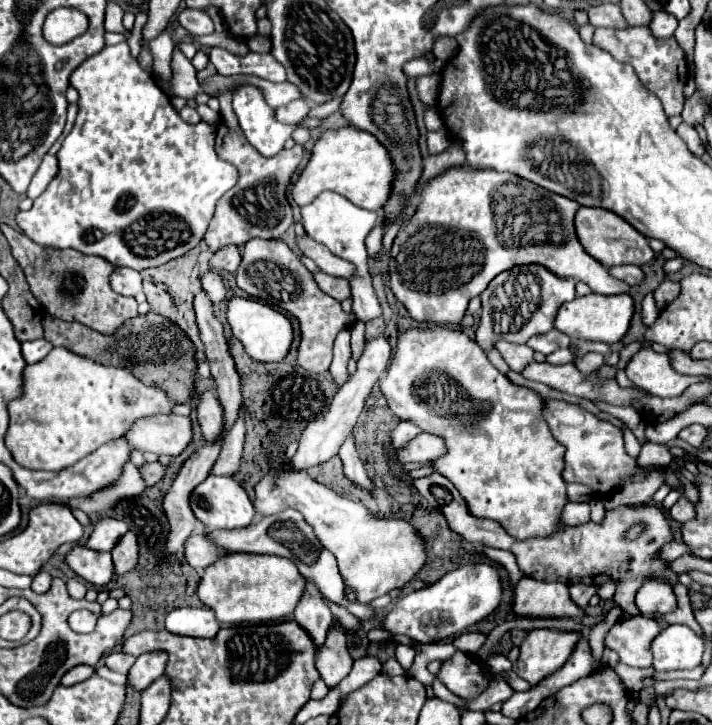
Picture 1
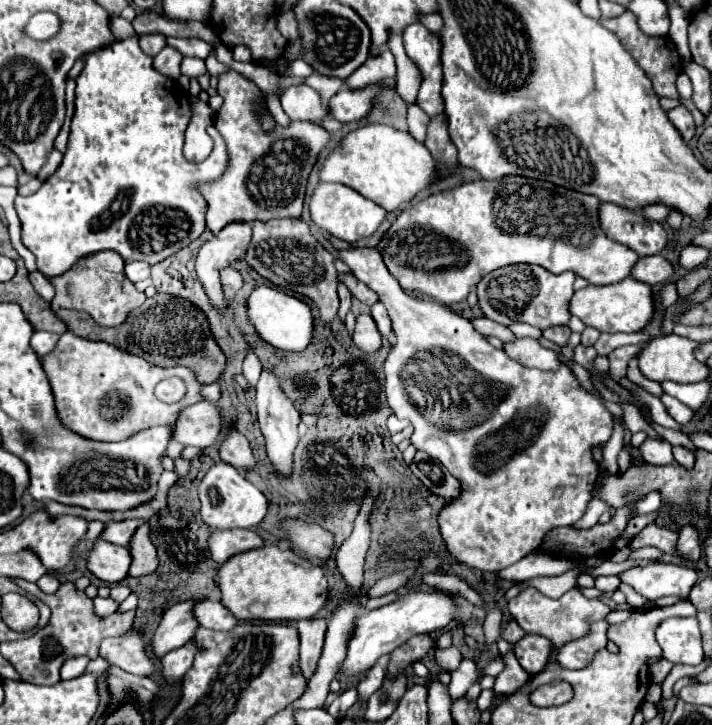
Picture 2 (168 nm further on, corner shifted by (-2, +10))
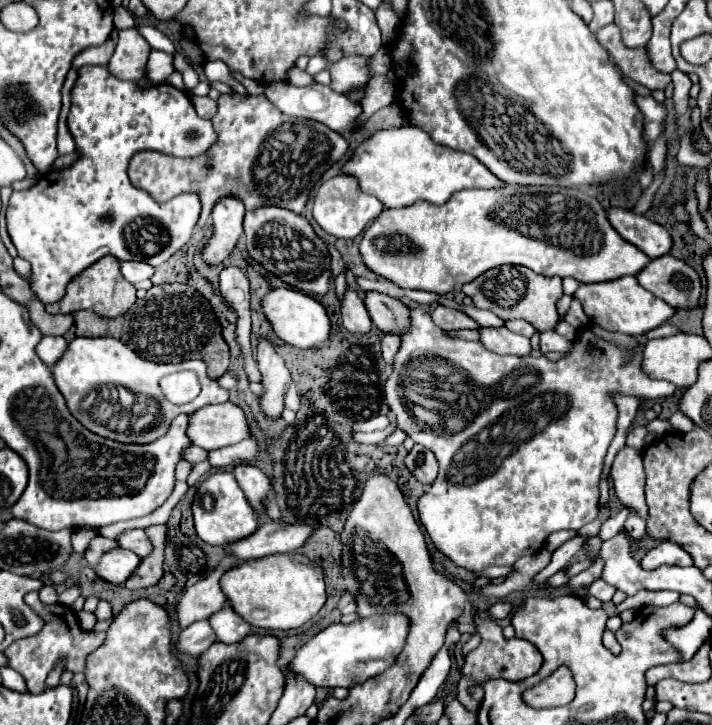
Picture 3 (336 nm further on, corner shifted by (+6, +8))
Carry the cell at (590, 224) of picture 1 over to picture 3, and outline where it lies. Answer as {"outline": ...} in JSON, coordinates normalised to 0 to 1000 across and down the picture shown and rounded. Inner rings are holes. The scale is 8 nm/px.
{"outline":[[[851,287],[854,306],[860,314],[876,326],[879,334],[899,342],[907,353],[921,356],[938,350],[944,339],[944,328],[935,314],[930,314],[921,306],[913,306],[902,295],[890,295],[888,290],[876,287]]]}

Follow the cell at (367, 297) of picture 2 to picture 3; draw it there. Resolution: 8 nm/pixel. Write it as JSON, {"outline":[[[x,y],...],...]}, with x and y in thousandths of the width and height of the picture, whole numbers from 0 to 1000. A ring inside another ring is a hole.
{"outline":[[[520,400],[511,403],[511,419],[531,455],[562,461],[573,452],[573,425],[562,414]]]}

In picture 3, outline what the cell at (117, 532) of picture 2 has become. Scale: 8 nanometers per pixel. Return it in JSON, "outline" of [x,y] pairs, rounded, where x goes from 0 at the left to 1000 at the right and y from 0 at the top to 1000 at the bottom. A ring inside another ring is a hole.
{"outline":[[[177,731],[171,734],[166,742],[163,742],[166,753],[169,756],[177,756],[177,759],[185,759],[188,764],[194,764],[197,770],[208,767],[213,761],[213,753],[202,737],[202,731]]]}

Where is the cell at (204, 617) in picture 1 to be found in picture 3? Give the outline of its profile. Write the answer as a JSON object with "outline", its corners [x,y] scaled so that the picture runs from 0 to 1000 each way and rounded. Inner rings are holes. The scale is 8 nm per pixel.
{"outline":[[[315,836],[306,844],[301,844],[292,852],[292,861],[298,863],[303,880],[315,888],[329,888],[340,883],[348,872],[354,872],[351,861],[343,861],[343,855],[337,855],[337,850],[331,850],[331,844],[326,844],[323,836]]]}

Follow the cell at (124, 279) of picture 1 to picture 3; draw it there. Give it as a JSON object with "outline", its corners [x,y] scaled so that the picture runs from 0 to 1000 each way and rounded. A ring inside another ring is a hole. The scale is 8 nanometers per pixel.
{"outline":[[[171,361],[171,381],[183,392],[213,383],[213,375],[216,375],[216,370],[211,364],[202,364],[202,361]]]}

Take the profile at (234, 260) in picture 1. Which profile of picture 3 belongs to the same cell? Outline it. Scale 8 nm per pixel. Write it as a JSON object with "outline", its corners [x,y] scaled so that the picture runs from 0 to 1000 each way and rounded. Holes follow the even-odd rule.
{"outline":[[[309,276],[298,290],[298,326],[284,342],[284,359],[292,367],[312,364],[331,342],[340,326],[343,281],[337,276]]]}

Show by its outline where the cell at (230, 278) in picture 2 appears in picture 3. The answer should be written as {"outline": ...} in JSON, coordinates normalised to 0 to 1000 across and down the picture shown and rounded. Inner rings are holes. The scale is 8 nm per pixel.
{"outline":[[[315,370],[309,375],[309,406],[320,417],[323,425],[331,430],[331,472],[340,486],[343,513],[351,527],[365,527],[365,513],[360,508],[360,497],[354,491],[351,477],[351,403],[348,403],[348,383],[340,378],[337,370]]]}

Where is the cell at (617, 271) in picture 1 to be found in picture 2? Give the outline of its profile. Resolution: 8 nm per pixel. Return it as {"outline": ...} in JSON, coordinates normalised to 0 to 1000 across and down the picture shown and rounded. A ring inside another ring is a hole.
{"outline":[[[927,350],[899,356],[896,364],[888,370],[888,383],[916,392],[916,394],[919,392],[938,392],[944,381],[947,381],[944,364]]]}

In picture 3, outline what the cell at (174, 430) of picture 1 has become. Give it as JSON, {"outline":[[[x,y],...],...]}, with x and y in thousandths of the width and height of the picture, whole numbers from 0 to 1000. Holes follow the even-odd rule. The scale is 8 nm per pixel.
{"outline":[[[326,554],[284,560],[264,574],[261,601],[272,615],[303,621],[326,615],[351,601],[343,568]]]}

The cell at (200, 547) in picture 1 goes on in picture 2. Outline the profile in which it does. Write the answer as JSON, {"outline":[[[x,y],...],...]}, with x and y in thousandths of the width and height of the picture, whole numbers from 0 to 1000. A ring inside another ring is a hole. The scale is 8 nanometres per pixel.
{"outline":[[[301,731],[295,745],[295,764],[301,775],[315,778],[320,770],[371,753],[371,742],[360,731]]]}

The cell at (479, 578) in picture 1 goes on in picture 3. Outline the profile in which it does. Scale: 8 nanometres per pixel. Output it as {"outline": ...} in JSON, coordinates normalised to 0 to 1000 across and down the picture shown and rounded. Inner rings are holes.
{"outline":[[[562,844],[503,852],[492,861],[466,861],[416,897],[407,924],[424,930],[441,946],[494,949],[551,919],[551,910],[556,910],[562,894],[567,894],[576,861],[576,852]]]}

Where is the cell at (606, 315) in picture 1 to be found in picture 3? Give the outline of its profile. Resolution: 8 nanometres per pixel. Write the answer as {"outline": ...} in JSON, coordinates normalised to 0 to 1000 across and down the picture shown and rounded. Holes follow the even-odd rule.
{"outline":[[[874,381],[868,386],[843,392],[815,392],[815,397],[806,403],[803,411],[817,417],[817,425],[831,447],[840,447],[857,458],[874,458],[885,463],[907,461],[910,455],[933,447],[947,433],[944,422],[921,411],[916,403],[904,400],[890,381]]]}

